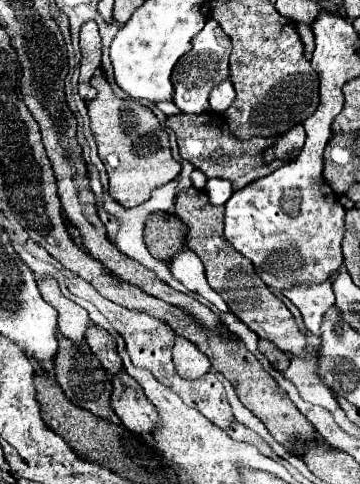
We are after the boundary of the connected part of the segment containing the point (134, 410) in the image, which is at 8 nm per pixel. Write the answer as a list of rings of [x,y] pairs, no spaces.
[[[121,371],[111,379],[111,383],[111,407],[121,423],[133,433],[151,433],[157,421],[157,411],[153,409],[137,381]]]

